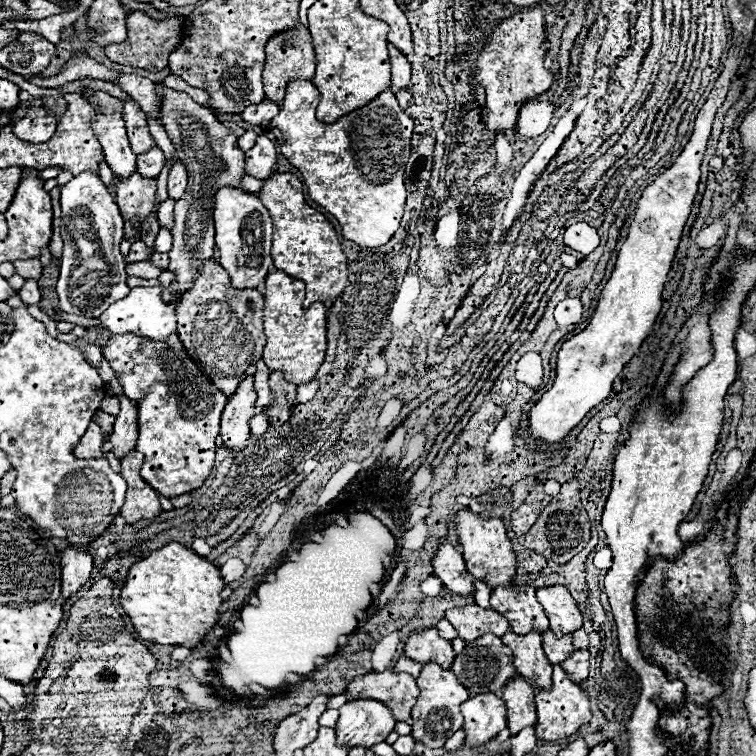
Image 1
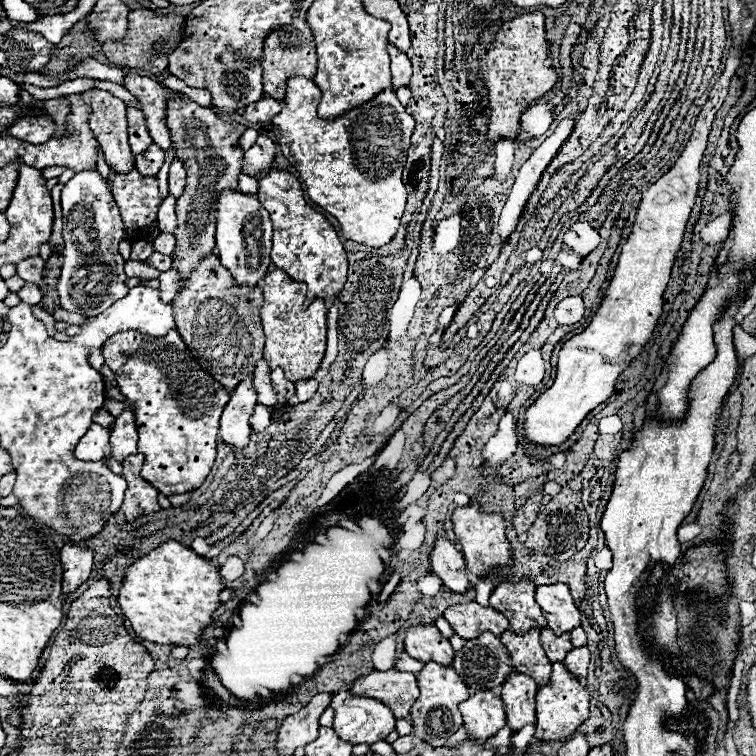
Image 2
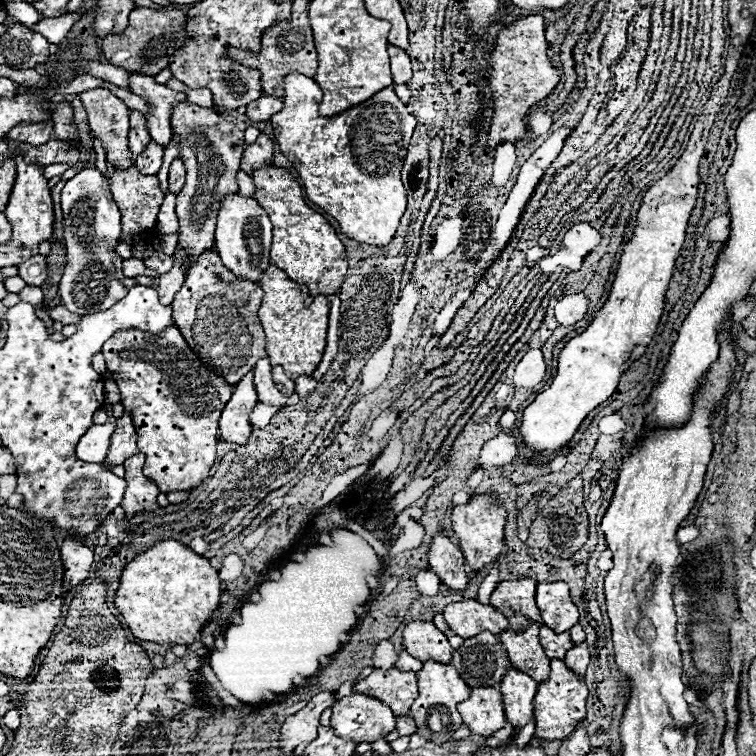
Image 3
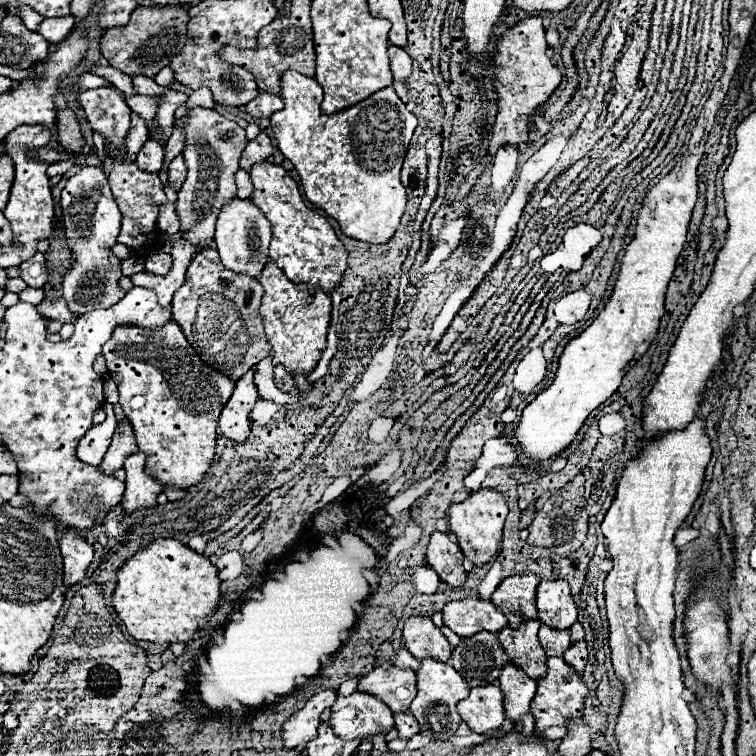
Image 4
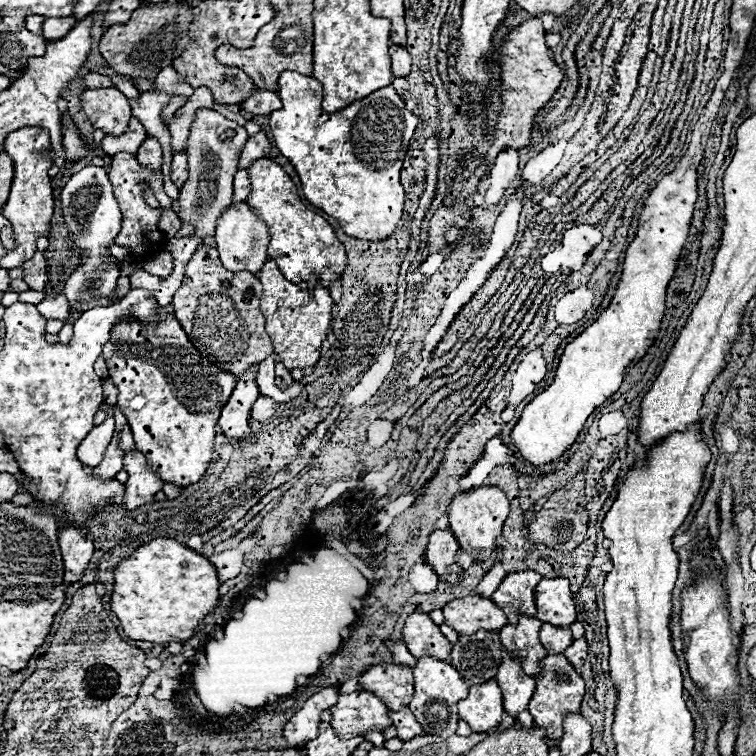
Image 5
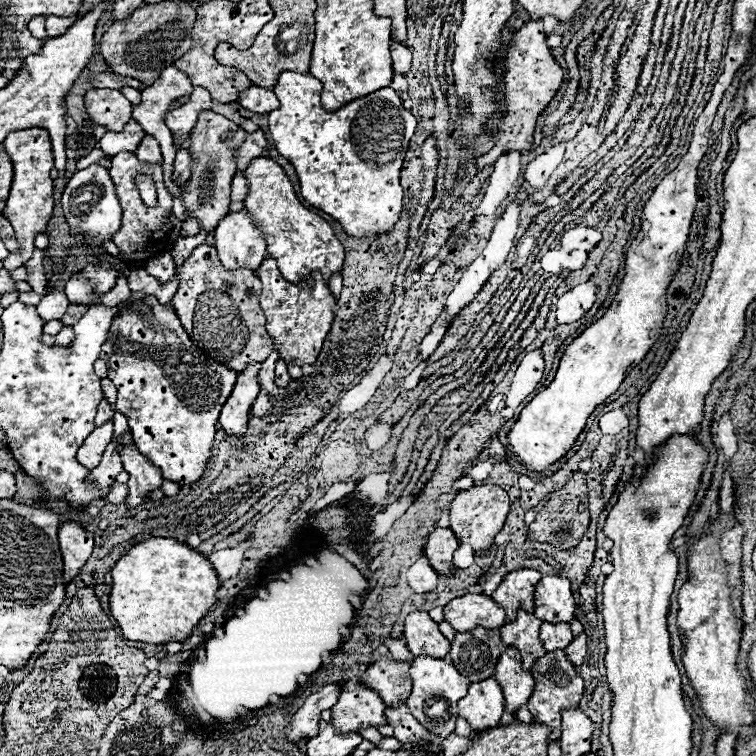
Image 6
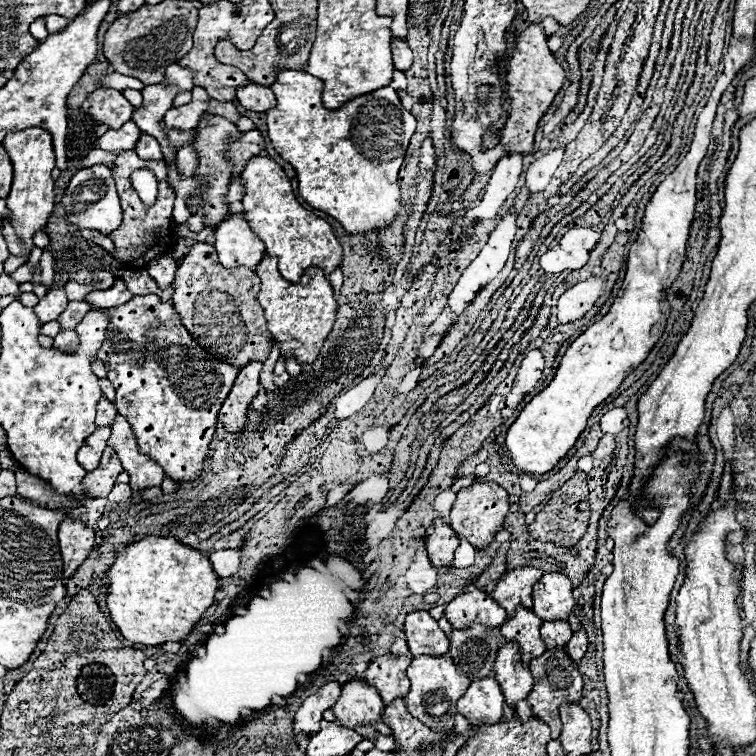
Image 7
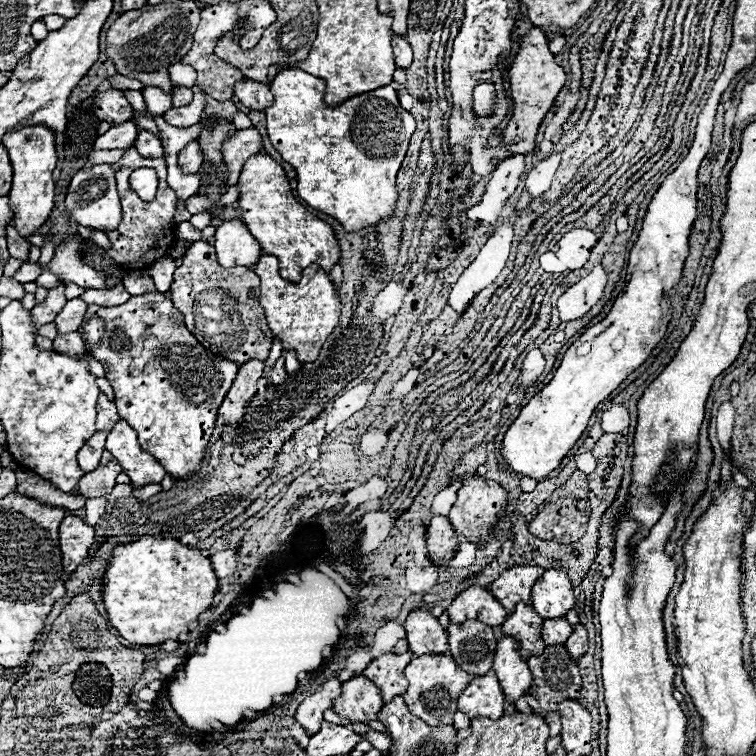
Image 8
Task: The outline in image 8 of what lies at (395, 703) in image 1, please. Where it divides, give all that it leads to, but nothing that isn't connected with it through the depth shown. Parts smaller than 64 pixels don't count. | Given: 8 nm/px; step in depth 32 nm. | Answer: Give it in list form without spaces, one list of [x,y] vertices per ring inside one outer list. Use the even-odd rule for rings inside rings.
[[[412,652],[382,654],[368,664],[368,668],[362,672],[362,676],[372,680],[380,688],[382,698],[388,704],[394,696],[404,696],[406,694],[408,680],[404,676],[404,670],[406,670],[406,666],[410,664],[412,658],[414,658]]]

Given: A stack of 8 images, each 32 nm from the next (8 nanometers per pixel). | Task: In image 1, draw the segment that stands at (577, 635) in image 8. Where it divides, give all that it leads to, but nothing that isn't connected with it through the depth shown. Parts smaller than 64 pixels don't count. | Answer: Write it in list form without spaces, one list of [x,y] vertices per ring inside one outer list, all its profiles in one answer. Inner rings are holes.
[[[576,650],[570,658],[562,662],[562,670],[572,682],[582,684],[588,678],[588,658],[590,658],[588,650]]]

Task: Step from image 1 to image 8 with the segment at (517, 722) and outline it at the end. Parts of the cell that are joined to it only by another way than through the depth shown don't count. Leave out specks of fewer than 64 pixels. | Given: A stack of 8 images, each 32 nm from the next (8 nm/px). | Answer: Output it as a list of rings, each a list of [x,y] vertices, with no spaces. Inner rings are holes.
[[[502,636],[494,656],[494,672],[504,690],[504,696],[514,704],[518,698],[526,696],[532,684],[532,674],[520,656],[520,646],[514,638]]]

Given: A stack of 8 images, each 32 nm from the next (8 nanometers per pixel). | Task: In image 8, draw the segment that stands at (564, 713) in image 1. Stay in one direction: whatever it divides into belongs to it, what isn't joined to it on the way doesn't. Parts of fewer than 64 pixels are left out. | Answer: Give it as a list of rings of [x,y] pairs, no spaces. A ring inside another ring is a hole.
[[[548,646],[540,656],[528,658],[530,672],[534,676],[534,684],[524,696],[524,700],[530,704],[532,712],[540,714],[546,724],[550,726],[550,736],[560,734],[560,714],[558,714],[558,704],[564,700],[578,700],[580,698],[580,688],[582,688],[582,678],[578,674],[578,664],[576,660],[566,652],[564,646]]]

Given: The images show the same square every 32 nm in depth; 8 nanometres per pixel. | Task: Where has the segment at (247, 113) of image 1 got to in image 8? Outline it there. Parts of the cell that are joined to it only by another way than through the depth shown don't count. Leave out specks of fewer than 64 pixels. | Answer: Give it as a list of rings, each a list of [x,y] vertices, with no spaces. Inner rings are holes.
[[[248,78],[240,84],[236,84],[234,94],[240,100],[240,104],[246,106],[248,110],[262,112],[262,110],[266,110],[268,106],[274,104],[274,96],[272,96],[270,88],[266,84],[258,84],[258,82],[248,80]]]

